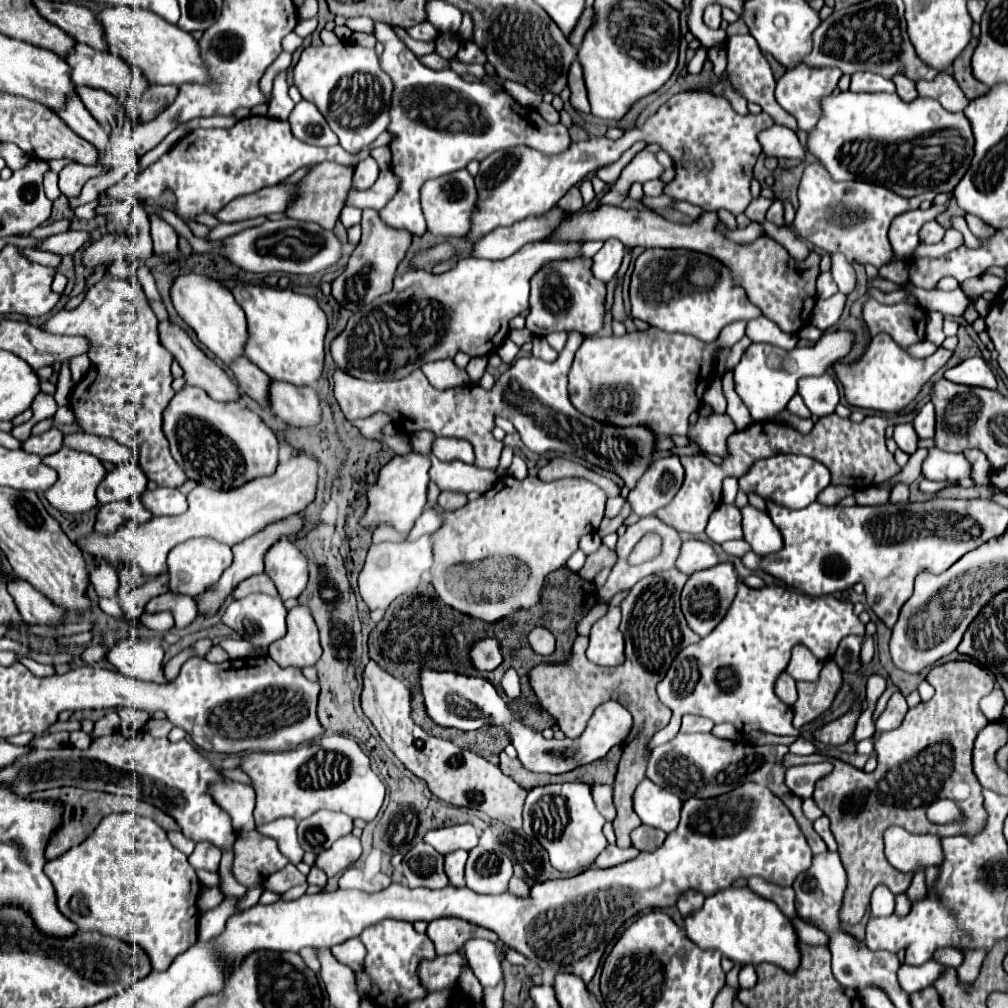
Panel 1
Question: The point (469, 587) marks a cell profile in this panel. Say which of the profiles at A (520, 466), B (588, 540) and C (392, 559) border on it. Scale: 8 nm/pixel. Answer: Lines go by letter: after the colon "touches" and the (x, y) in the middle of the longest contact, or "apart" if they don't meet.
A: touches (515, 477)
B: touches (583, 535)
C: touches (431, 550)

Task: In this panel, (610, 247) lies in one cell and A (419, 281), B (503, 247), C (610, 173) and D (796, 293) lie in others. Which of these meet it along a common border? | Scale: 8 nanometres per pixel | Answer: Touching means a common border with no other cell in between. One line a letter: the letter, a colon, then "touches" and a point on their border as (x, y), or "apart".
A: touches (599, 249)
B: apart
C: apart
D: touches (617, 239)

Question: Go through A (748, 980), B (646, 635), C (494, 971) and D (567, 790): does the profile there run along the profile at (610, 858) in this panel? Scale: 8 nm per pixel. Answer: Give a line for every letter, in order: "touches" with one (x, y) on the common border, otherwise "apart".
A: apart
B: touches (622, 848)
C: apart
D: touches (598, 855)

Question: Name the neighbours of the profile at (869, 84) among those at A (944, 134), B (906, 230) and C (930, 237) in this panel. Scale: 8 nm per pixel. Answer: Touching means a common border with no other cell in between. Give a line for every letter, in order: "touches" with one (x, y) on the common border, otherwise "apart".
A: touches (871, 92)
B: apart
C: apart

